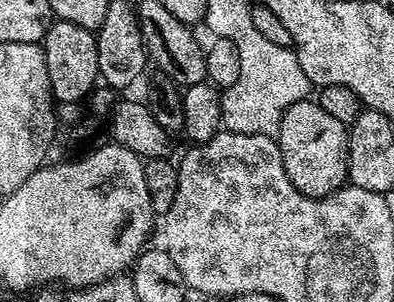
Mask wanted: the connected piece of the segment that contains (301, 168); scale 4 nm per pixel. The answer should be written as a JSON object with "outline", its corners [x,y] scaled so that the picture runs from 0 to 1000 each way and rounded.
{"outline":[[[769,331],[741,344],[741,358],[731,358],[731,371],[721,371],[721,384],[711,397],[711,424],[701,447],[703,520],[721,543],[726,589],[741,596],[746,619],[766,642],[782,646],[784,656],[820,656],[868,626],[883,589],[878,507],[886,487],[883,421],[863,411],[863,397],[848,394],[832,371],[822,371],[822,358],[812,358],[805,334]]]}

